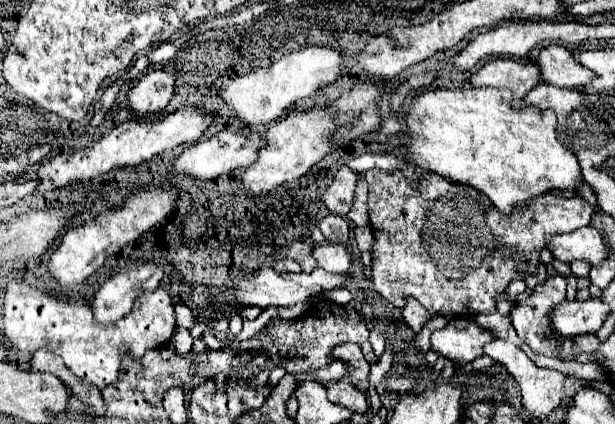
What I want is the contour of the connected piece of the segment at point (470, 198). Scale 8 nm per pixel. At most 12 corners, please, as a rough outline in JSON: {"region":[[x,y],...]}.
{"region":[[369,170],[375,292],[491,314],[599,206]]}

